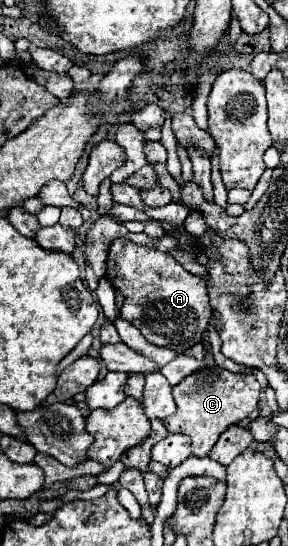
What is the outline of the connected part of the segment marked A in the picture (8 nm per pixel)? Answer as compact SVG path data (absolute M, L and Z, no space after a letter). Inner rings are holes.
M115 239L107 253L105 277L125 297L121 317L135 325L149 343L187 353L201 341L211 319L205 281L185 271L169 253L141 247L127 239Z

